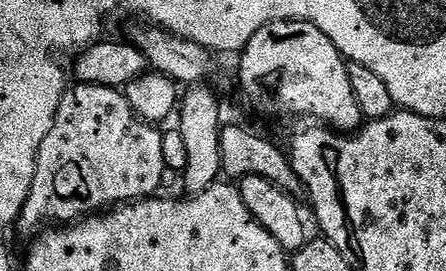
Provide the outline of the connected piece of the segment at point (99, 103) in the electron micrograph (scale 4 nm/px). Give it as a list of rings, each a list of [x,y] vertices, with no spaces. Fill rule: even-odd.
[[[73,84],[64,94],[58,115],[54,115],[54,127],[50,127],[46,139],[42,139],[42,147],[36,156],[34,183],[18,218],[21,231],[32,235],[43,230],[46,223],[75,223],[118,205],[157,196],[161,192],[166,166],[162,159],[164,133],[156,129],[159,128],[155,124],[136,115],[121,90]]]

